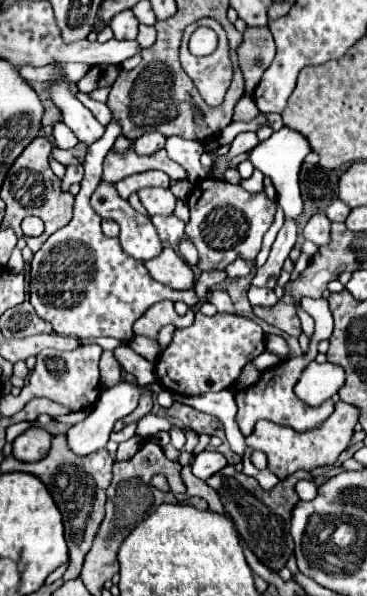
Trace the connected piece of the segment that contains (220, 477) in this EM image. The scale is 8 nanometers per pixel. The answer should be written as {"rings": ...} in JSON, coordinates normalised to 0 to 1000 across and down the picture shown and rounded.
{"rings":[[[635,782],[602,785],[564,805],[564,812],[597,829],[613,859],[635,869],[646,893],[657,896],[678,923],[706,936],[711,946],[722,946],[744,960],[760,960],[798,930],[798,903],[787,886],[793,886],[793,859],[815,842],[815,832],[804,826],[804,812],[815,805],[847,809],[853,799],[847,792],[804,792],[782,805],[760,809],[738,826],[722,826],[695,802],[640,792]]]}

